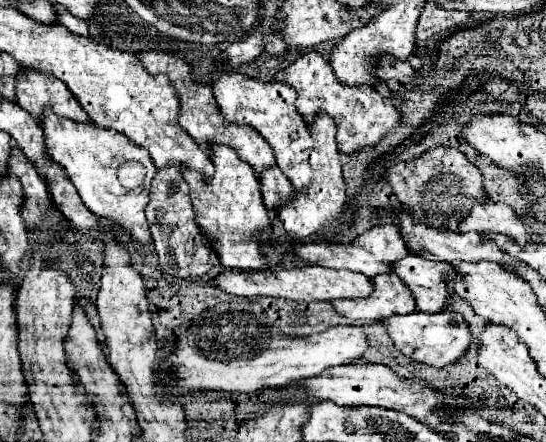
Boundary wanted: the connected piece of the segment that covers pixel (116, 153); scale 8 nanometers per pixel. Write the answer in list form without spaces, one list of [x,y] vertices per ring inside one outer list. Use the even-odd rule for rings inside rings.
[[[49,105],[43,109],[43,119],[39,121],[39,125],[45,133],[47,157],[53,159],[59,167],[63,167],[63,171],[67,173],[69,181],[75,185],[87,209],[107,219],[111,225],[117,223],[117,227],[125,229],[129,235],[139,239],[139,243],[143,243],[141,247],[153,249],[149,223],[145,219],[145,205],[149,201],[149,187],[157,167],[151,161],[149,153],[145,153],[145,149],[141,149],[139,145],[133,145],[129,139],[121,137],[119,133],[113,133],[113,129],[103,129],[93,123],[87,125],[87,123],[75,123],[71,119],[61,119],[49,109]],[[123,161],[141,161],[145,165],[147,177],[143,185],[129,191],[119,183],[117,167]]]

